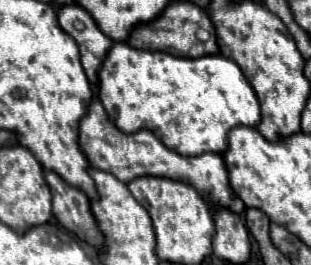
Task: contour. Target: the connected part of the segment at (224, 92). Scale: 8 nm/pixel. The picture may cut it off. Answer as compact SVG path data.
M115 42L99 68L99 100L109 120L125 134L151 130L169 150L181 156L225 152L227 132L235 126L257 126L259 102L241 68L225 56L179 58L167 52L135 50Z

